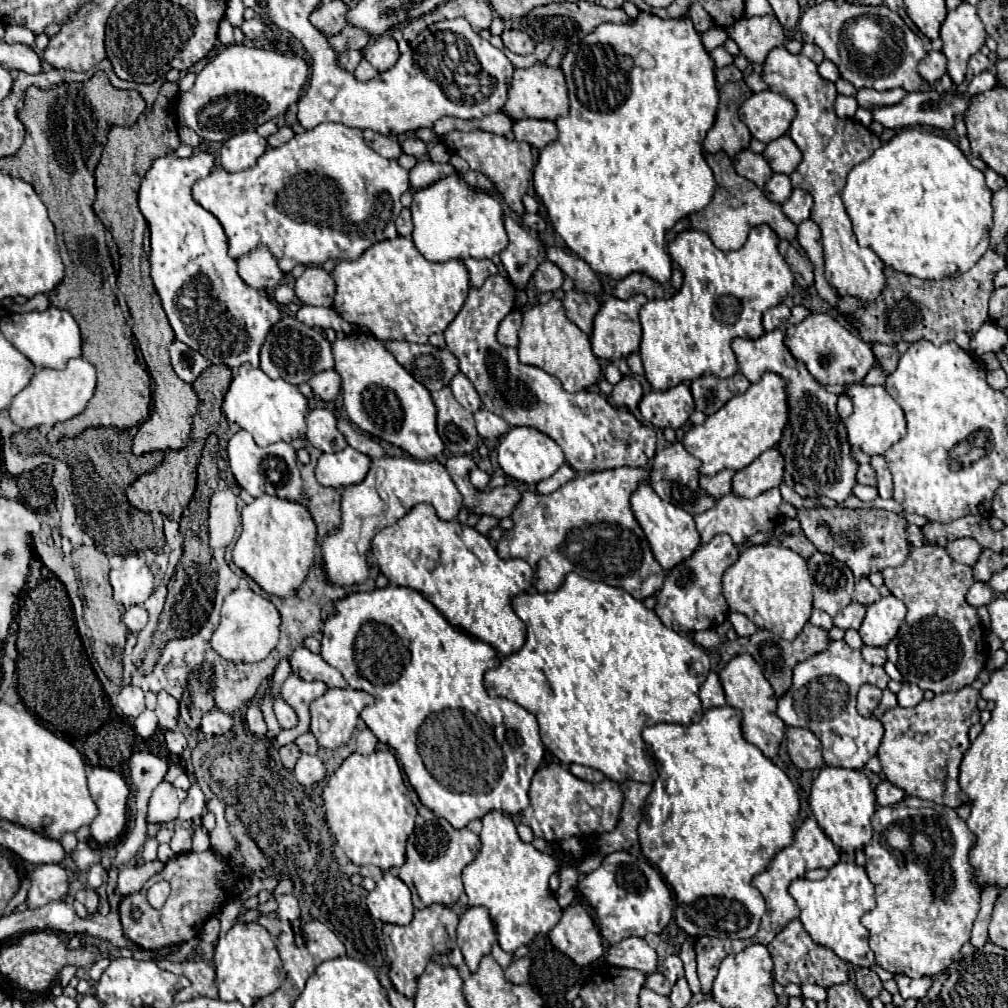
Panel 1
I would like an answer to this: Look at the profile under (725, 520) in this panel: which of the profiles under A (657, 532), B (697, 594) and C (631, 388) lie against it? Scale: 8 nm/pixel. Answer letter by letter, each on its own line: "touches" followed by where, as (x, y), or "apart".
A: touches (697, 530)
B: touches (727, 535)
C: apart

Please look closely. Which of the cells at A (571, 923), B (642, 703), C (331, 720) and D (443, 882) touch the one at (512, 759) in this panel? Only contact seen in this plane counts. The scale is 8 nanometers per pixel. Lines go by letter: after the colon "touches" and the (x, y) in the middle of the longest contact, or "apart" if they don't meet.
A: apart
B: touches (513, 701)
C: touches (367, 693)
D: touches (449, 822)

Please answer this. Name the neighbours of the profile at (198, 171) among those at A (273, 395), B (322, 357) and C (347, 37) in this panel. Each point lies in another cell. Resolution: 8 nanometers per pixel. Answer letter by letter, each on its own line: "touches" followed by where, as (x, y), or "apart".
A: touches (246, 363)
B: touches (264, 339)
C: apart

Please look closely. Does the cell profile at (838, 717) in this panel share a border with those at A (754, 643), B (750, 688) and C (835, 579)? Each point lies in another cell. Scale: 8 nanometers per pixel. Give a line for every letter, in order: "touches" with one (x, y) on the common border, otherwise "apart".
A: touches (799, 663)
B: touches (778, 715)
C: apart

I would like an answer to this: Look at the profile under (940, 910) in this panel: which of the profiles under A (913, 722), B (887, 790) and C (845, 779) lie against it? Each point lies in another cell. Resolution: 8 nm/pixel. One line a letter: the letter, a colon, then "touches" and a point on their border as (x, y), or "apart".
A: touches (948, 807)
B: touches (889, 805)
C: touches (871, 827)

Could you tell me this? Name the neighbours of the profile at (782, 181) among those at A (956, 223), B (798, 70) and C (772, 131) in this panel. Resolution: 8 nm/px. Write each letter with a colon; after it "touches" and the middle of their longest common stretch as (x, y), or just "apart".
A: apart
B: touches (791, 181)
C: apart

